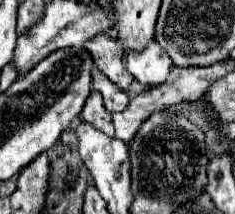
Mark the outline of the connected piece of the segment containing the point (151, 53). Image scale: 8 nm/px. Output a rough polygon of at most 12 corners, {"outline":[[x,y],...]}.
{"outline":[[152,38],[144,52],[124,56],[142,84],[162,84],[172,60]]}

